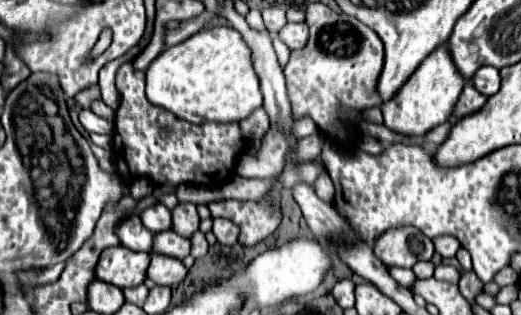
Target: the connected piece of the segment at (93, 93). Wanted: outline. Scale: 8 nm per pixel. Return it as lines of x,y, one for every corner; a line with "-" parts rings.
95,84
93,88
85,88
77,94
77,104
81,108
91,108
91,104
95,100
101,100
101,90
99,90
99,84

